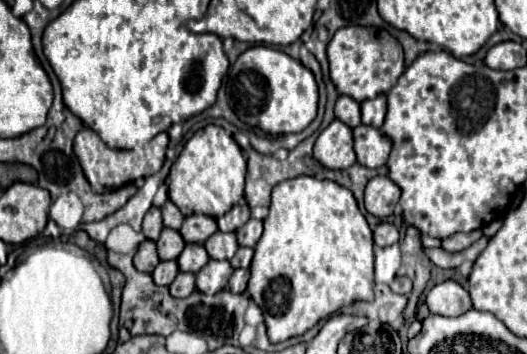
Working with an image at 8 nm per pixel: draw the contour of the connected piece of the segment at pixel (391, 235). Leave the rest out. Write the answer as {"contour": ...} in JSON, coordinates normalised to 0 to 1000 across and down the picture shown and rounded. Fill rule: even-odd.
{"contour":[[[719,630],[715,647],[708,653],[708,675],[712,675],[712,692],[734,698],[757,681],[757,653],[746,630]]]}

